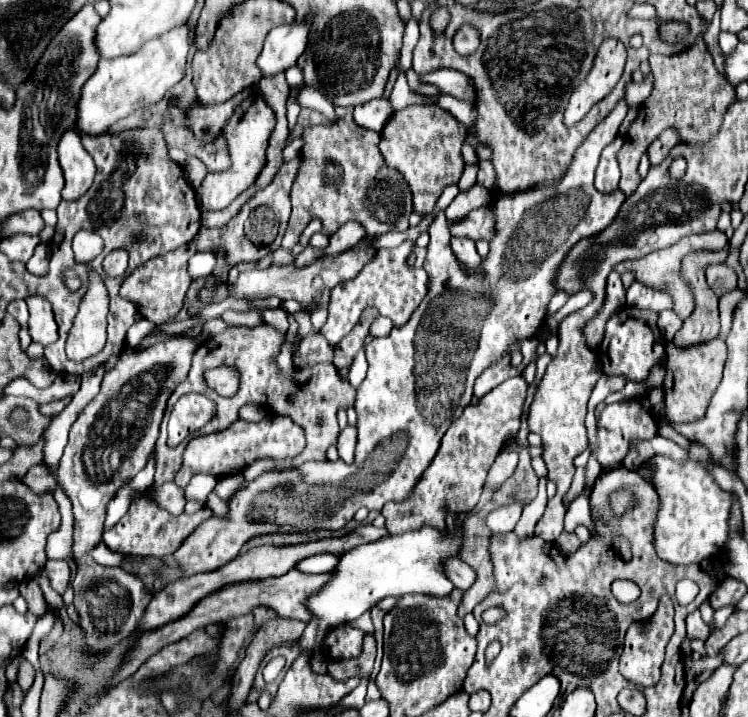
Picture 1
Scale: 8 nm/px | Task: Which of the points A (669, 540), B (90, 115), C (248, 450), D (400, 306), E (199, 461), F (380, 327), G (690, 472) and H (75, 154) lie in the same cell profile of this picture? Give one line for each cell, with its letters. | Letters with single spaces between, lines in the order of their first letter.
A G
B
C E
D
F
H

